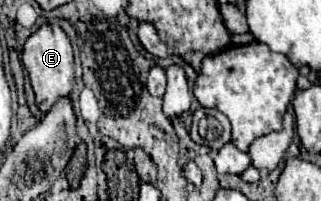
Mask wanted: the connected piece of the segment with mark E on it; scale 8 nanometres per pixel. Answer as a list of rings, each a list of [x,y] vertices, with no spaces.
[[[44,23],[38,31],[34,31],[24,43],[22,63],[28,71],[32,89],[36,93],[36,103],[42,113],[46,113],[60,97],[70,95],[74,85],[74,55],[72,55],[70,39],[62,27]]]

